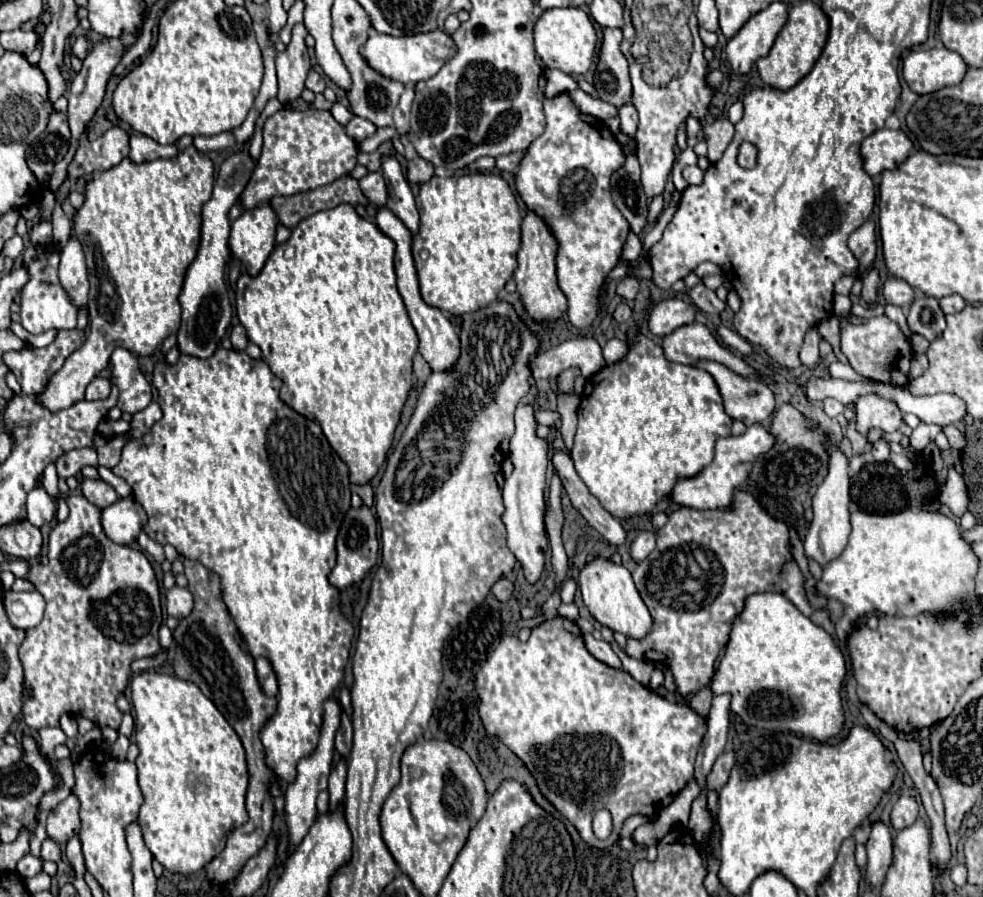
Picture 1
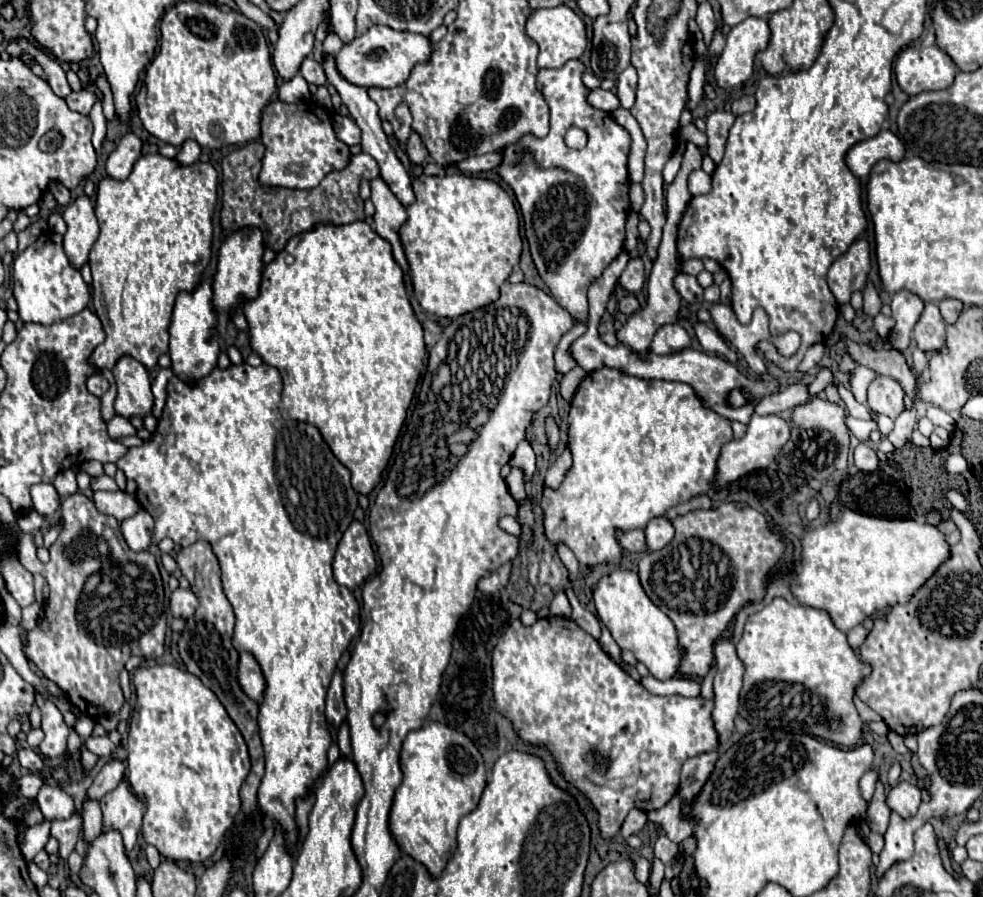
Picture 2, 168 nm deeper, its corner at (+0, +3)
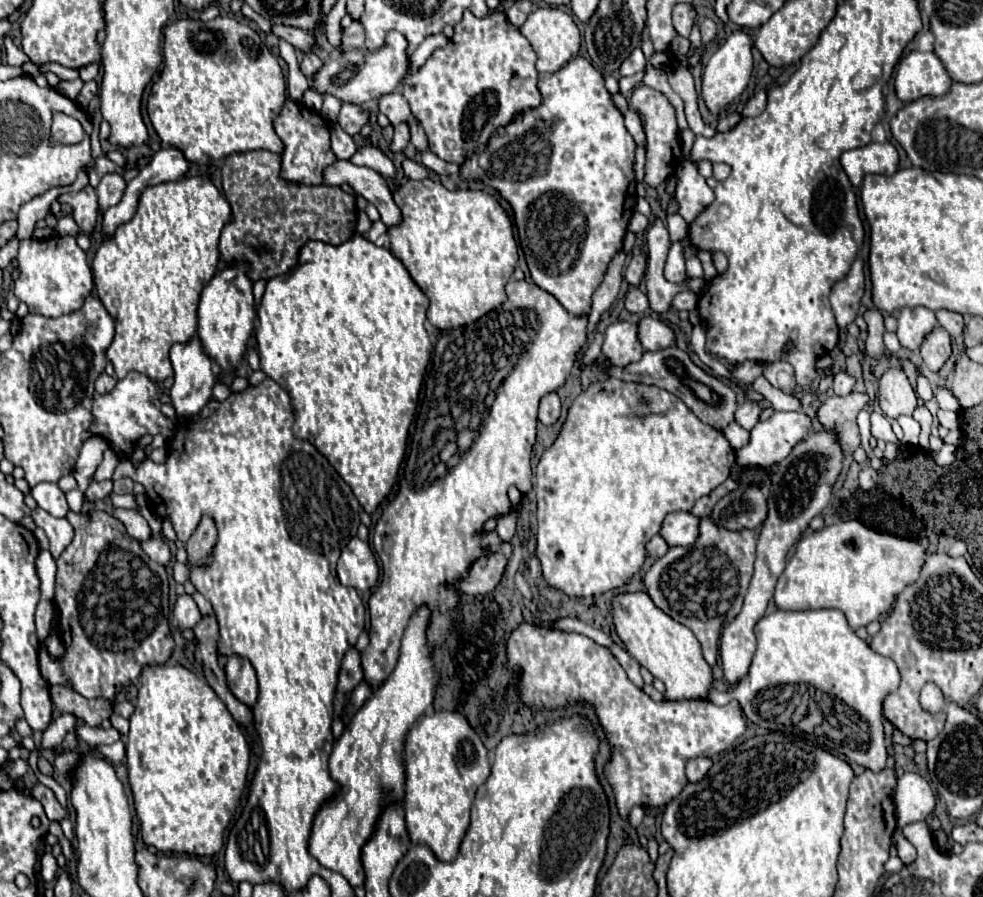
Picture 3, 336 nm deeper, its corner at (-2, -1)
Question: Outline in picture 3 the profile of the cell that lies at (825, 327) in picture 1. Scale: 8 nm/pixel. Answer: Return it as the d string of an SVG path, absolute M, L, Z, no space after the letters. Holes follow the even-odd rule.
M918 406L914 410L914 420L922 426L922 430L920 430L920 446L926 448L928 446L928 438L930 438L930 430L932 430L932 424L934 424L934 418L926 410L926 406Z

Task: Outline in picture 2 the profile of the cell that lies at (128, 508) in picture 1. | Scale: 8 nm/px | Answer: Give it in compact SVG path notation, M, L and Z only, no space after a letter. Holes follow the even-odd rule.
M140 508L134 516L120 522L120 532L126 544L130 546L130 550L146 550L150 546L152 528L154 528L154 520L144 508Z

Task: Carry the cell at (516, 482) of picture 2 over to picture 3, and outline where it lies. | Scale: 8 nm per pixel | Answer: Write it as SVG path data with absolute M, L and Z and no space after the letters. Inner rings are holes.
M502 544L498 552L492 552L492 554L486 554L486 556L480 556L478 560L474 560L470 564L470 570L468 570L468 576L462 578L456 588L460 592L466 592L466 594L488 594L494 590L494 586L500 582L502 574L504 574L504 568L506 568L506 562L510 558L510 544Z

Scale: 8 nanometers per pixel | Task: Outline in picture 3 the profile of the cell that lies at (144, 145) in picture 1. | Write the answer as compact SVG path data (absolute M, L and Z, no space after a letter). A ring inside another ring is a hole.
M106 174L100 184L96 186L96 194L98 194L98 210L104 212L106 208L118 204L118 200L122 198L122 192L126 188L126 182L120 174Z

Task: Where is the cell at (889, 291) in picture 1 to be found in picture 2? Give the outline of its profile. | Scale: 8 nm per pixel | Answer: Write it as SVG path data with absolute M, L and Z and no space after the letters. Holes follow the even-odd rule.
M900 290L892 294L892 318L896 320L894 326L894 336L892 336L892 346L898 350L906 350L912 338L912 328L924 308L924 302L914 296L908 290Z

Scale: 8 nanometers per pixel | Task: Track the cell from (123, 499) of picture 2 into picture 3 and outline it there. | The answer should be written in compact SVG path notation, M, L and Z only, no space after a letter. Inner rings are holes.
M116 508L112 514L118 516L118 520L122 520L122 524L124 524L126 530L128 530L128 534L130 534L132 538L136 538L138 542L144 542L144 540L152 538L152 530L150 530L148 522L146 522L136 510Z

